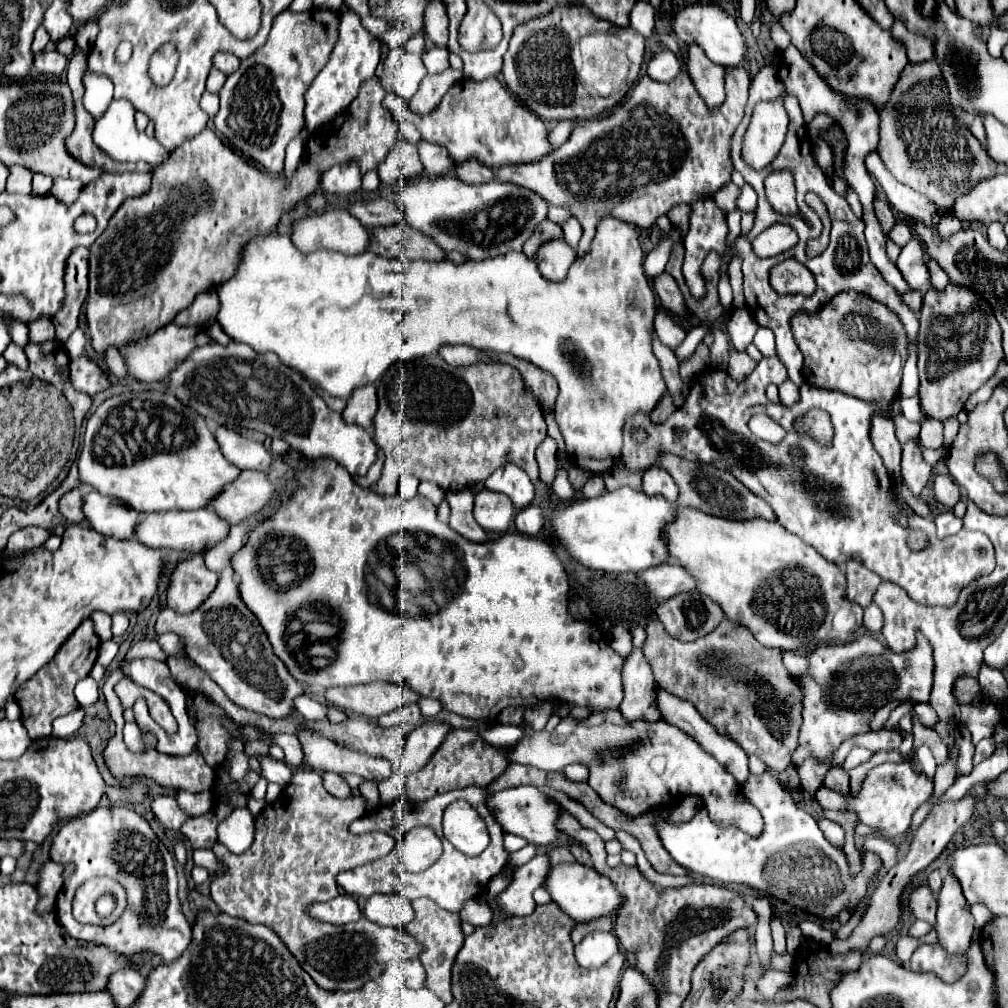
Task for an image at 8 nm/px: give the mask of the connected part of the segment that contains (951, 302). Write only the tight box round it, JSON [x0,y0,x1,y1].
[918,282,1002,420]

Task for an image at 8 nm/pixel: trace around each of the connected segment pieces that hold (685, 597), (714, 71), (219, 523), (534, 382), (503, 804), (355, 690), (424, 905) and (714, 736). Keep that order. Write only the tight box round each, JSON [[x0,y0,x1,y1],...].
[[656,592,724,642],[688,46,724,108],[134,508,230,552],[488,352,558,410],[486,786,558,846],[324,682,418,718],[406,900,464,1004],[658,688,748,782]]

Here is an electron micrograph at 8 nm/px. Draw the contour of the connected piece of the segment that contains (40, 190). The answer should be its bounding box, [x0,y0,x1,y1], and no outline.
[32,174,52,195]

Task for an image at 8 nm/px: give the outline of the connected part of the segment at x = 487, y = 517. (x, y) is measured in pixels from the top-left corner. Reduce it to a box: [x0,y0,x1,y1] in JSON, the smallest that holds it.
[474,490,514,532]

